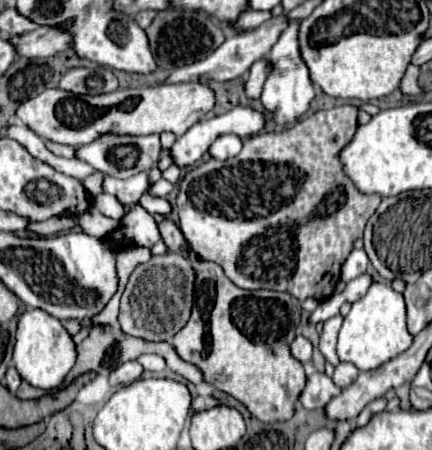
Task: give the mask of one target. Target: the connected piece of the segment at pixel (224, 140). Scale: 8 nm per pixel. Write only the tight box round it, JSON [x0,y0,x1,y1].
[208,135,242,161]

